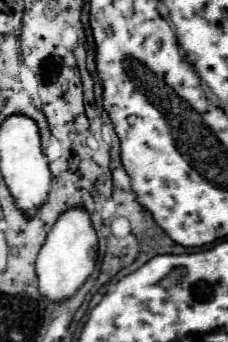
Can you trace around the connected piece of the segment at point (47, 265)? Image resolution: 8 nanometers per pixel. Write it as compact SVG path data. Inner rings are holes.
M69 209L65 211L57 223L51 227L39 257L37 257L37 285L41 295L45 295L51 303L61 303L85 283L85 279L93 273L97 259L97 235L89 221L89 215L85 209Z

